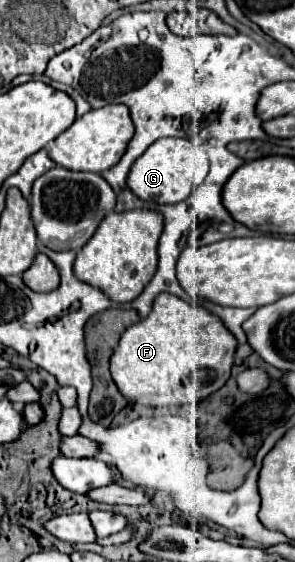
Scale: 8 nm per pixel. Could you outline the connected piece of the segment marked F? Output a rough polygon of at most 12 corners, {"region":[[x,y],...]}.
{"region":[[171,293],[111,357],[129,401],[199,403],[231,375],[237,339]]}

